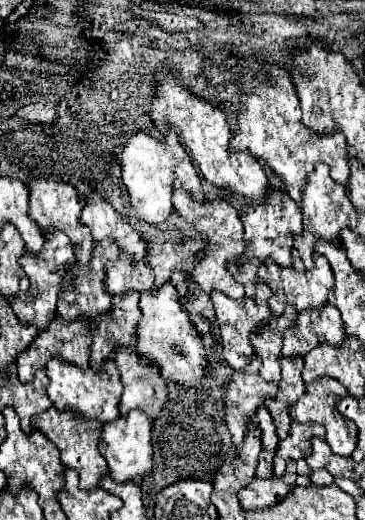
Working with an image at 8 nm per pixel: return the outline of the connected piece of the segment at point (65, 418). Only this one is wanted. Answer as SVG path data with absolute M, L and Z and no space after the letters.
M50 407L50 409L34 415L30 425L34 429L42 431L58 447L64 467L70 467L70 469L78 471L82 489L98 487L100 477L108 473L106 459L98 451L98 437L100 437L100 431L102 431L102 423L100 421L90 421L90 419L84 421L80 417L74 417L74 413L70 413L70 411L66 413L66 411L58 411L56 407Z

